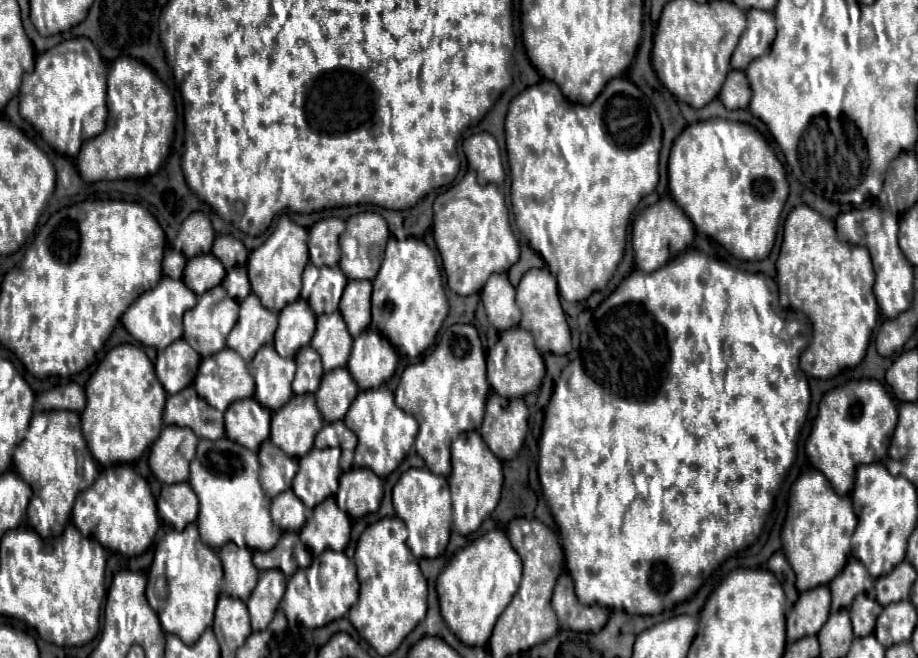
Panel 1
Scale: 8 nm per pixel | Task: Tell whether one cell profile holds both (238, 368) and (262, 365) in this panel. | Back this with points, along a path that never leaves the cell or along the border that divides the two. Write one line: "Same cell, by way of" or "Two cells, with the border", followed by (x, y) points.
Two cells, with the border (249, 364), (249, 368), (251, 369), (253, 375), (253, 380), (255, 381), (255, 393), (253, 394), (253, 396)

